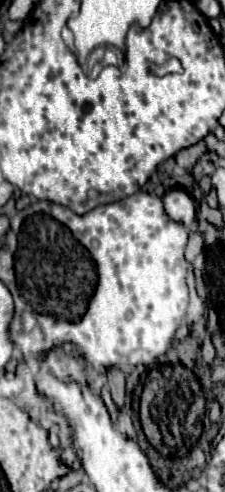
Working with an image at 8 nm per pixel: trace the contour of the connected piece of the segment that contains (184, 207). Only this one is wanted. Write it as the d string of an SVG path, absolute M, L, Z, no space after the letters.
M173 189L165 193L163 203L165 203L165 213L173 221L181 221L185 225L191 225L195 221L195 203L187 191Z

